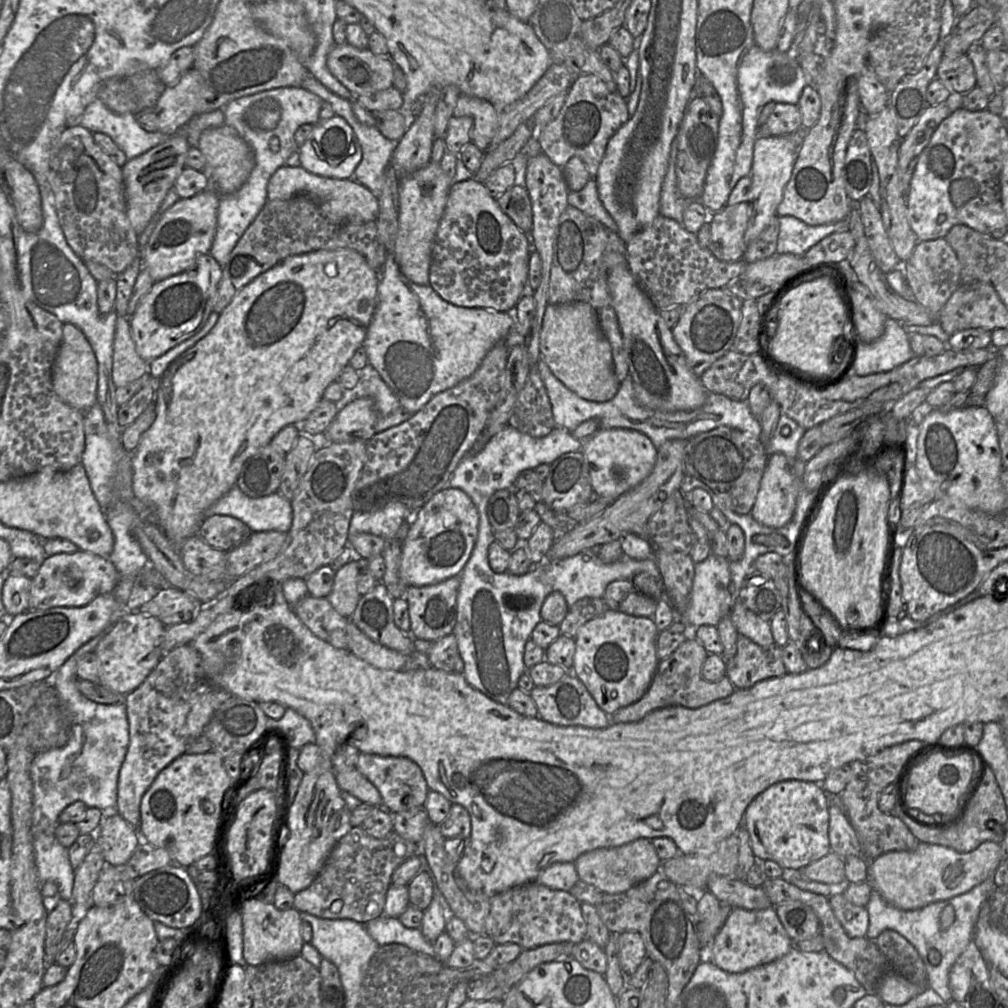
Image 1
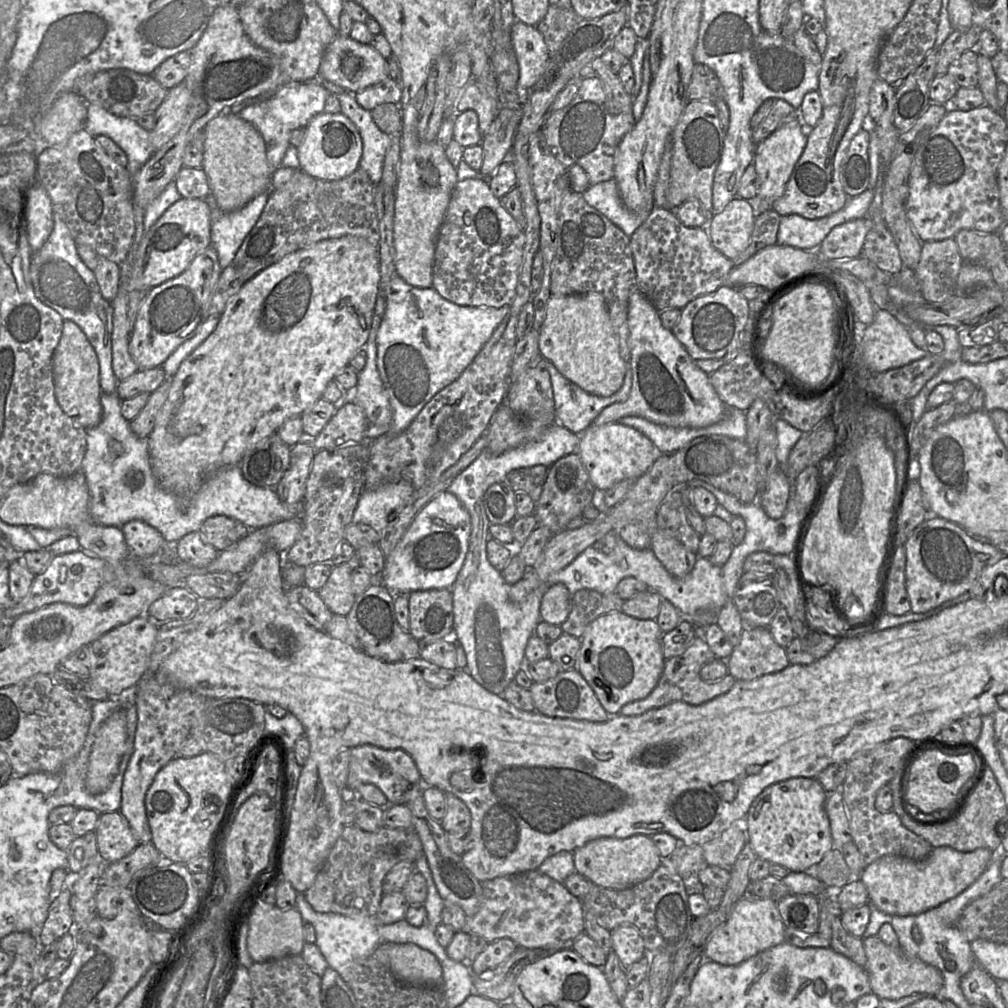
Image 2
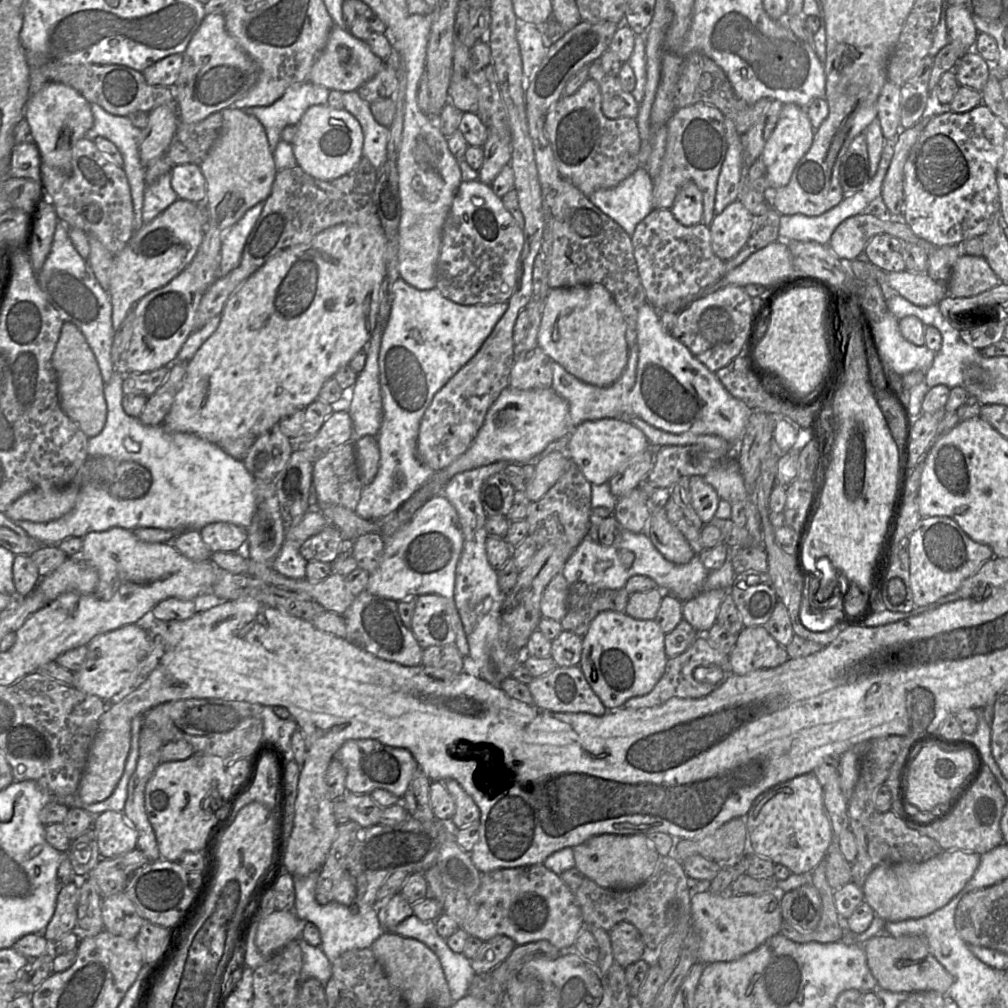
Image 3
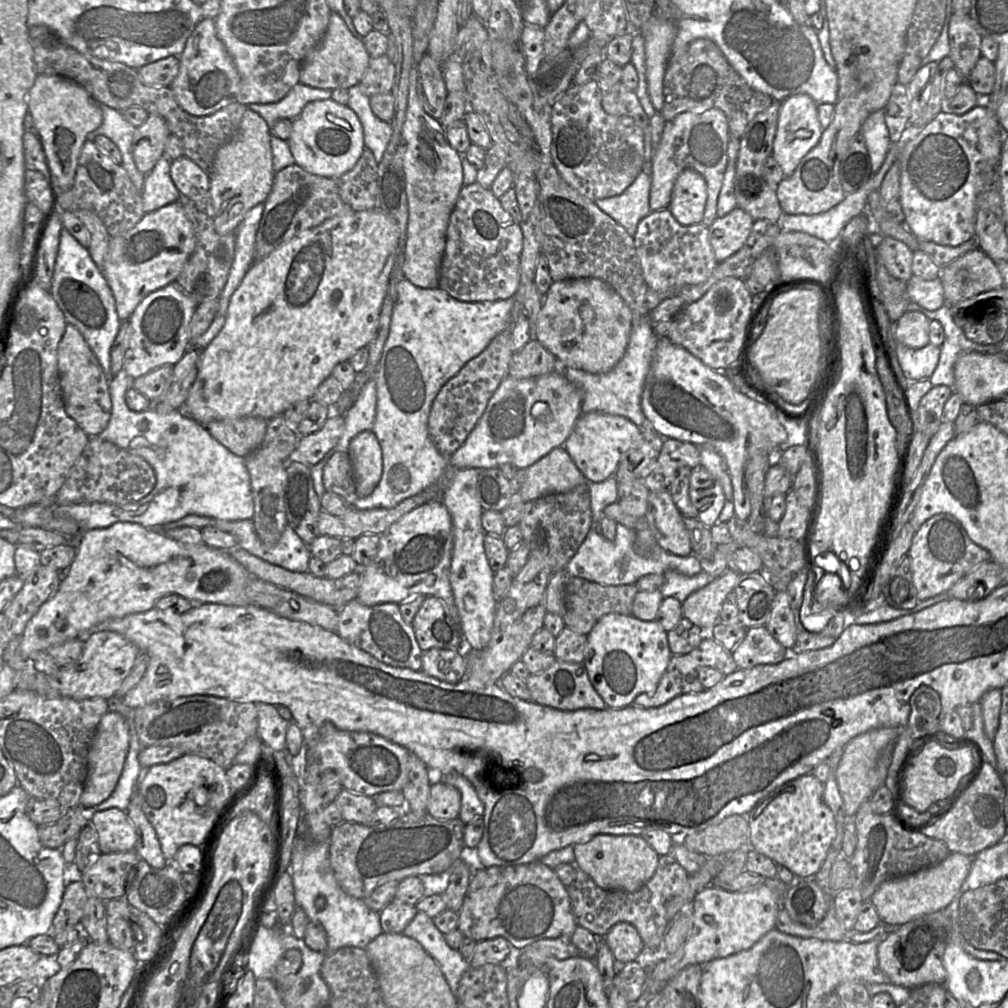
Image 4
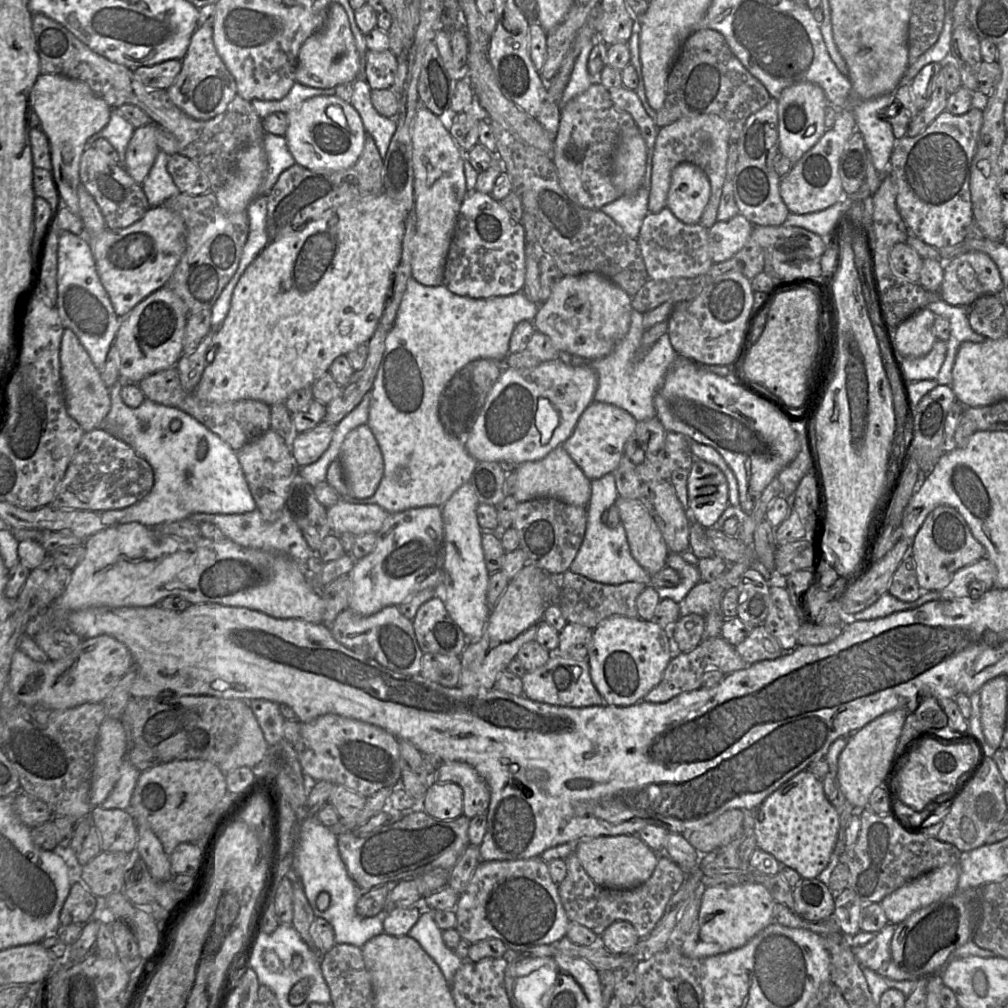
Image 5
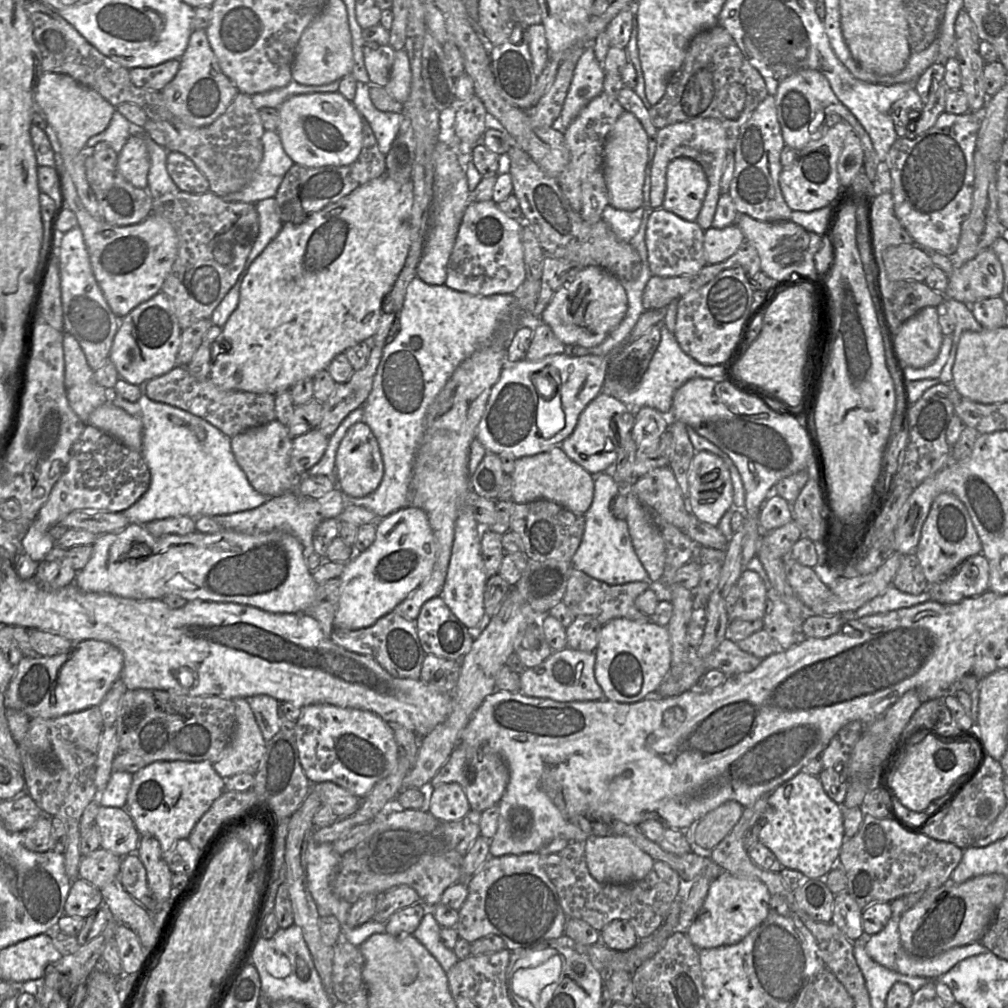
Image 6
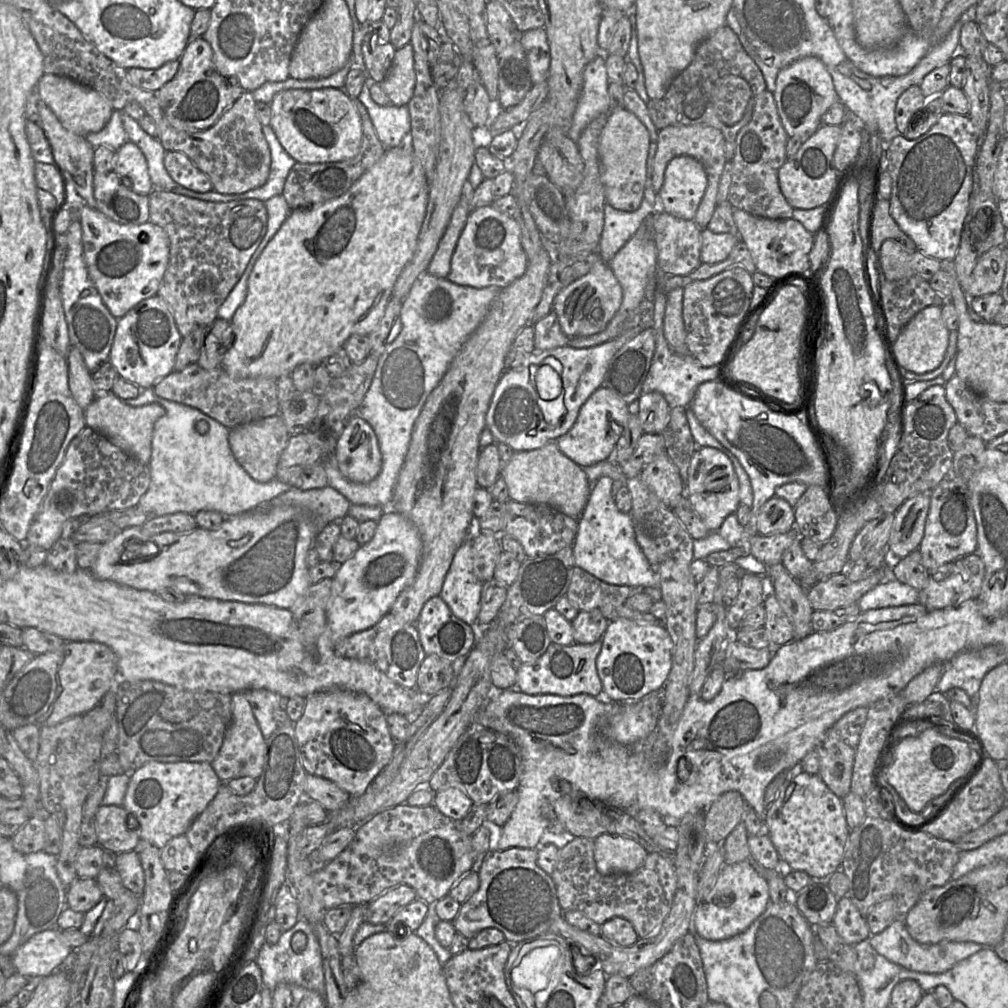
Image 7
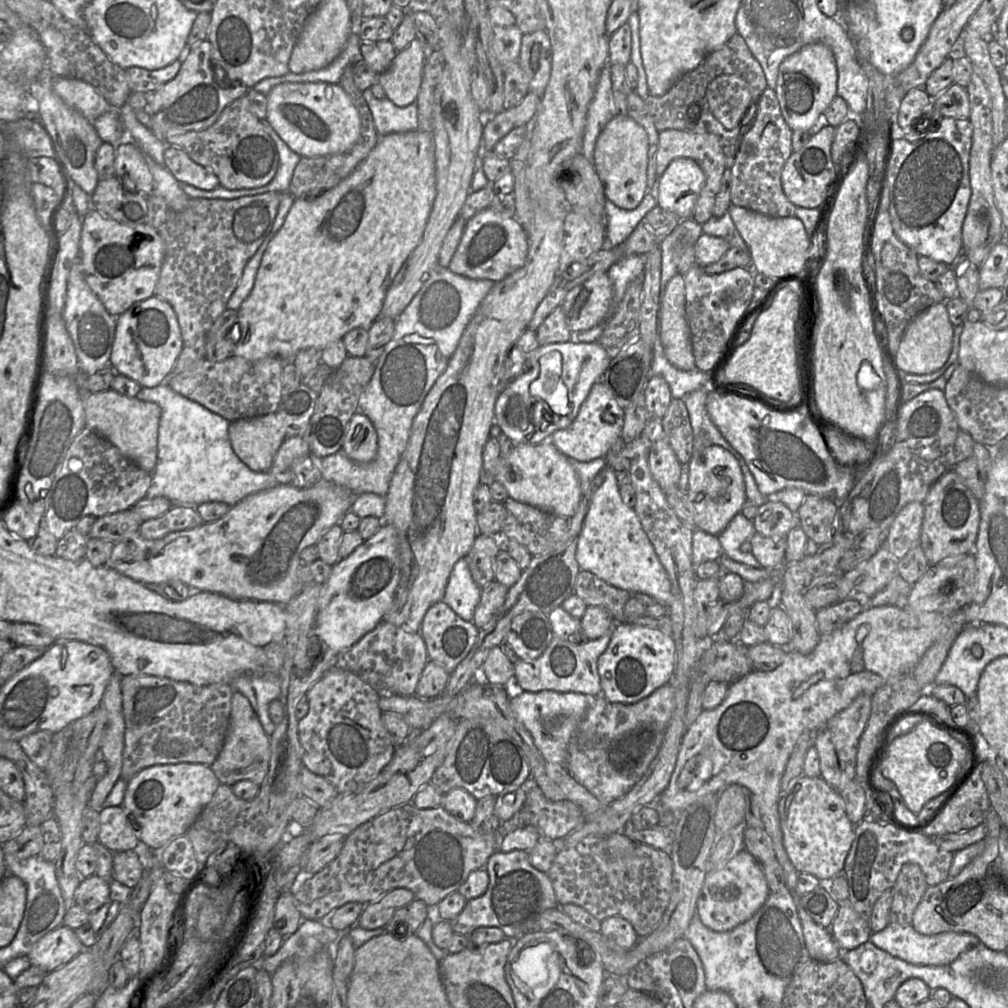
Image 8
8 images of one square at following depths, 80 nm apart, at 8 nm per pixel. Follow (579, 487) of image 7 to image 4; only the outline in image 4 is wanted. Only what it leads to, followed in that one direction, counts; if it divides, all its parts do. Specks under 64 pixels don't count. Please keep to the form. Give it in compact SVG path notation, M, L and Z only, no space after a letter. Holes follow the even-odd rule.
M564 446L551 450L526 469L519 493L525 502L572 490L586 479Z

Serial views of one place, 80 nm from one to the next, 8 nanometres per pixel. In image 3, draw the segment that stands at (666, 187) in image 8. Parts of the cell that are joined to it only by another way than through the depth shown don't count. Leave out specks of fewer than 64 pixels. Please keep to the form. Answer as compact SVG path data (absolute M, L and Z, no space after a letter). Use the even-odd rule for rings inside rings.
M693 181L686 182L678 191L671 212L683 226L694 226L703 220L703 195Z

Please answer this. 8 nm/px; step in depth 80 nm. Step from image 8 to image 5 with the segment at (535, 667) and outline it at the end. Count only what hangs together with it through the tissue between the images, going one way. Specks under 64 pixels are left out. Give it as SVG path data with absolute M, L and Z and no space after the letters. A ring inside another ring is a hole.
M552 653L550 659L522 677L523 690L527 698L558 706L587 707L604 704L604 699L596 689L590 675L588 660L577 660L559 653Z

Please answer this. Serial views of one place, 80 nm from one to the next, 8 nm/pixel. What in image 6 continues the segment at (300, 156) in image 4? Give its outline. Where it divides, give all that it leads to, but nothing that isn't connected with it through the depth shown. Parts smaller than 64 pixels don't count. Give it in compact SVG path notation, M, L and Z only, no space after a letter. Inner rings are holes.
M339 92L294 95L278 108L277 134L290 159L300 166L346 166L353 163L362 149L362 116Z

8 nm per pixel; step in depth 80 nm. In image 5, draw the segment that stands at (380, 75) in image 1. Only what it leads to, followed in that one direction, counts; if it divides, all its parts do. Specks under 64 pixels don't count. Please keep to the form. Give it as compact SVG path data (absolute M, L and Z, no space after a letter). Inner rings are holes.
M331 2L324 27L311 35L299 50L295 81L312 88L335 88L340 84L353 83L358 78L360 66L347 13L342 5Z

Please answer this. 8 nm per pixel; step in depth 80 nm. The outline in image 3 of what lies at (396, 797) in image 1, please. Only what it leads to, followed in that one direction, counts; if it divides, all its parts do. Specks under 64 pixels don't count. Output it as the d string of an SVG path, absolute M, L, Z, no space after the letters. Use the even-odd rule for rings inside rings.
M374 739L348 740L335 753L334 759L346 769L345 787L354 794L369 795L375 789L385 789L403 798L418 771L418 764L407 749L386 746Z

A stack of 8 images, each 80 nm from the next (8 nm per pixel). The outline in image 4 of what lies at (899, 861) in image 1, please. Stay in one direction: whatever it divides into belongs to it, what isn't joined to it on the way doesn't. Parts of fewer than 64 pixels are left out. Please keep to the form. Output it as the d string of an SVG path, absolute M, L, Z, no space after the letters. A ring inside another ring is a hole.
M950 853L944 861L935 866L883 882L870 899L877 910L880 922L887 925L903 925L921 916L945 909L966 880L972 858L960 853Z

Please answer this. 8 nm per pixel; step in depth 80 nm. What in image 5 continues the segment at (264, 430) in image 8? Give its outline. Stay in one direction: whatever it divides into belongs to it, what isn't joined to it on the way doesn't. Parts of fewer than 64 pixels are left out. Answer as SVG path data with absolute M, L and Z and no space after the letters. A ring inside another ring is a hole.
M269 429L235 452L256 503L256 509L265 521L275 522L286 508L288 488L300 469L291 453L290 442Z

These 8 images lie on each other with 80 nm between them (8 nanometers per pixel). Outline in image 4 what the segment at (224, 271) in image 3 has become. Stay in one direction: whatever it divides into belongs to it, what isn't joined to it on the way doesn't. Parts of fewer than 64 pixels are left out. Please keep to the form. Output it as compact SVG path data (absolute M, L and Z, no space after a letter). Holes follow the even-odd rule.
M265 202L253 207L234 232L236 236L235 256L227 282L218 298L219 308L216 315L226 315L232 294L254 263L255 237L264 211L264 204Z

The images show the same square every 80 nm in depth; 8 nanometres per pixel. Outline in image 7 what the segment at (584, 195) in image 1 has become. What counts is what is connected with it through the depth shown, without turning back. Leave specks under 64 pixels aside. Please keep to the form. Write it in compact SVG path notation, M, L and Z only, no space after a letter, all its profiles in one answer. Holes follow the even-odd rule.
M643 199L640 207L633 212L617 210L606 203L604 227L598 247L598 252L603 261L609 264L613 256L636 233L645 219L656 210L654 205L646 199Z

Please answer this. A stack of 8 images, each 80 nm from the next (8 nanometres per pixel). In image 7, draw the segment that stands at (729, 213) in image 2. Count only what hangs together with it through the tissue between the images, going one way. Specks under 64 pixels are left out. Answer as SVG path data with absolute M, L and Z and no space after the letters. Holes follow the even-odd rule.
M707 228L701 230L700 259L705 264L724 261L739 242L740 237L730 233L714 233Z

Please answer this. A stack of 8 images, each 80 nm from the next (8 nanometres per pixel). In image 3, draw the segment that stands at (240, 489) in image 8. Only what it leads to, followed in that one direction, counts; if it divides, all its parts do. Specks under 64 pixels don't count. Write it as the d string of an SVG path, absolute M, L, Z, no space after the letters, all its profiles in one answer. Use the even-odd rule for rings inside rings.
M114 371L111 380L104 386L107 419L103 430L88 439L88 457L109 457L145 467L152 477L148 493L138 499L121 499L110 494L98 482L88 481L81 486L74 508L61 518L48 522L13 522L42 545L57 545L70 537L83 538L90 532L114 527L132 531L136 528L200 531L216 522L249 527L256 512L256 484L244 463L230 456L219 445L196 434L169 432L163 425L147 426L139 418L127 415L122 405L124 376ZM125 438L137 442L139 451L128 452L123 444Z

